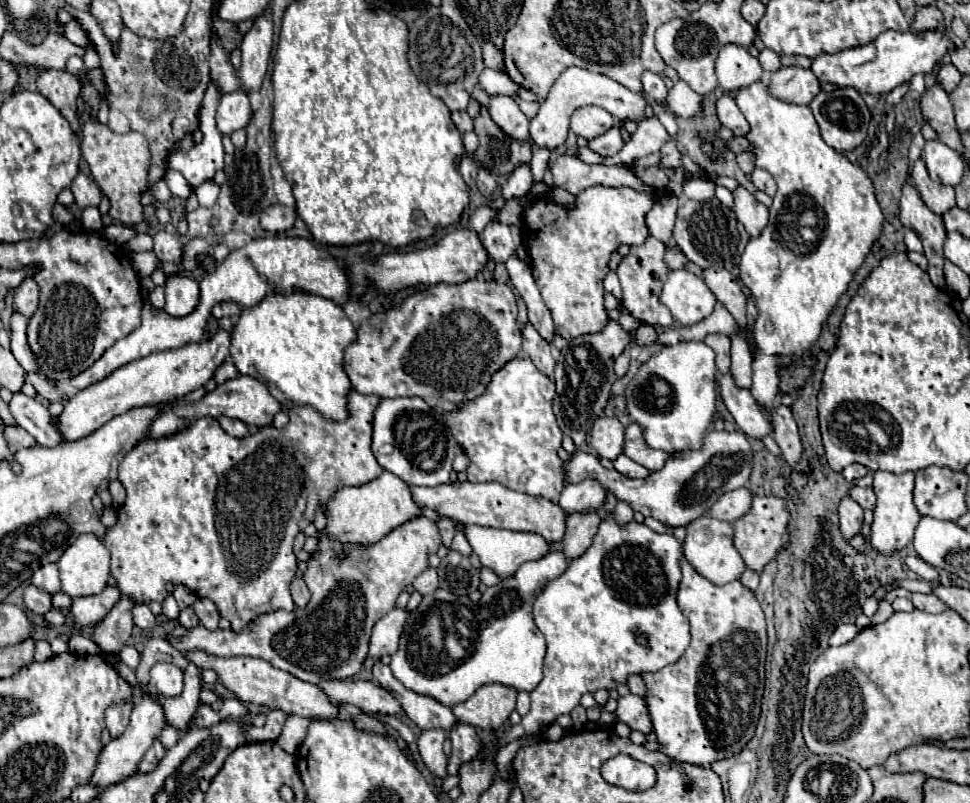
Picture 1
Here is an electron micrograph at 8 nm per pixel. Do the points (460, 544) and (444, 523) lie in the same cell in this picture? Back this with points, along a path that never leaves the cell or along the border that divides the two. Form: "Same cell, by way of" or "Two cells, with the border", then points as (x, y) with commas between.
Two cells, with the border (450, 548), (453, 538), (457, 533), (457, 523)

